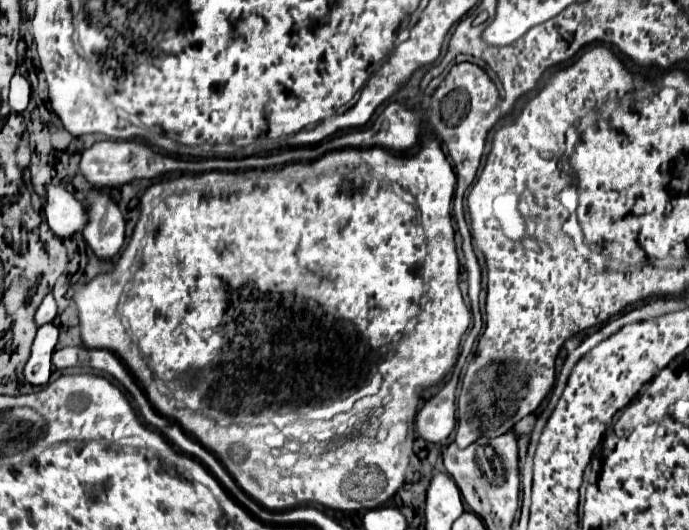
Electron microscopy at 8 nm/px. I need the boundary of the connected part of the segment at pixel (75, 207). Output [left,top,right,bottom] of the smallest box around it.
[44,183,86,237]

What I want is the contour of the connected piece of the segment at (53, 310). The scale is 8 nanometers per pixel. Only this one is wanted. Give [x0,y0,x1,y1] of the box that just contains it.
[36,293,58,327]

